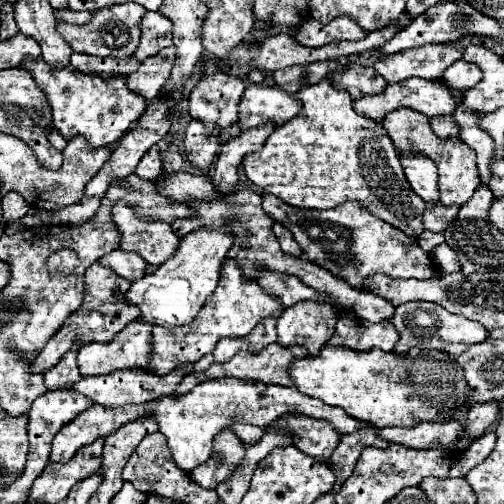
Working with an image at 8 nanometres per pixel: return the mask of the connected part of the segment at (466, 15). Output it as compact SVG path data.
M444 1L444 3L436 3L434 7L430 7L428 11L424 11L424 15L418 15L408 27L404 27L404 31L396 33L382 49L384 53L398 53L410 47L422 47L426 43L454 43L462 37L468 35L484 35L484 37L498 37L502 31L502 23L498 19L492 19L480 11L476 11L470 3L452 3L452 1Z

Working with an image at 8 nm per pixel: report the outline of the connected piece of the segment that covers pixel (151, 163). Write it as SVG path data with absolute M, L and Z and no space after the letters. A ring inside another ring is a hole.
M158 145L150 147L146 151L146 155L142 157L142 161L136 167L136 175L140 175L142 179L158 179L162 175L162 159L160 159L160 149Z

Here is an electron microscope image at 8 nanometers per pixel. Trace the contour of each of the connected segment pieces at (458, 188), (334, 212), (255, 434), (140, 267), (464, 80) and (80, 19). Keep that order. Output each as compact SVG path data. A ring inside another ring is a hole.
M400 109L400 111L388 113L382 121L382 127L388 131L398 151L420 151L436 161L438 175L440 175L440 203L462 207L472 197L474 189L480 185L480 175L476 167L476 151L472 151L472 147L468 147L462 139L436 137L430 127L430 119L412 109Z
M264 193L262 201L264 211L292 231L312 263L344 279L350 287L360 289L360 283L376 273L384 273L390 279L430 279L436 273L430 253L420 249L418 239L410 239L402 231L396 231L396 227L384 223L370 211L364 211L360 203L348 201L328 211L300 211L270 193Z
M236 423L236 435L246 443L246 445L254 445L260 441L260 437L264 435L262 427L256 425L244 425L244 423Z
M110 251L108 255L100 257L98 263L104 263L104 267L110 267L114 273L122 275L128 281L136 281L144 277L146 263L140 259L140 255L128 255L126 251Z
M462 59L456 61L454 65L450 65L442 75L442 81L450 89L460 89L460 91L466 91L466 89L474 87L480 79L482 79L480 69L472 63L468 63L468 61L462 61Z
M64 9L64 11L56 11L56 17L58 17L58 21L68 21L68 23L88 23L92 13L90 11Z

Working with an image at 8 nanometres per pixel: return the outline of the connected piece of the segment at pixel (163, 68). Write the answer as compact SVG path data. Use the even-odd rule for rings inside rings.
M174 46L166 47L156 57L146 59L138 71L134 71L132 75L126 75L128 89L142 95L146 99L146 105L156 103L156 99L160 97L160 89L170 75L174 59L176 59Z

